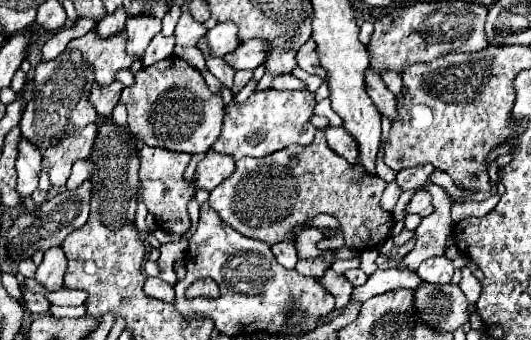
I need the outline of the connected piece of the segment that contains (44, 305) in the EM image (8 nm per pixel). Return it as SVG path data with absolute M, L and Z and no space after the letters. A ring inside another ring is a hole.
M25 289L22 290L22 293L24 295L25 306L31 313L40 315L49 311L51 304L43 295L32 293Z

